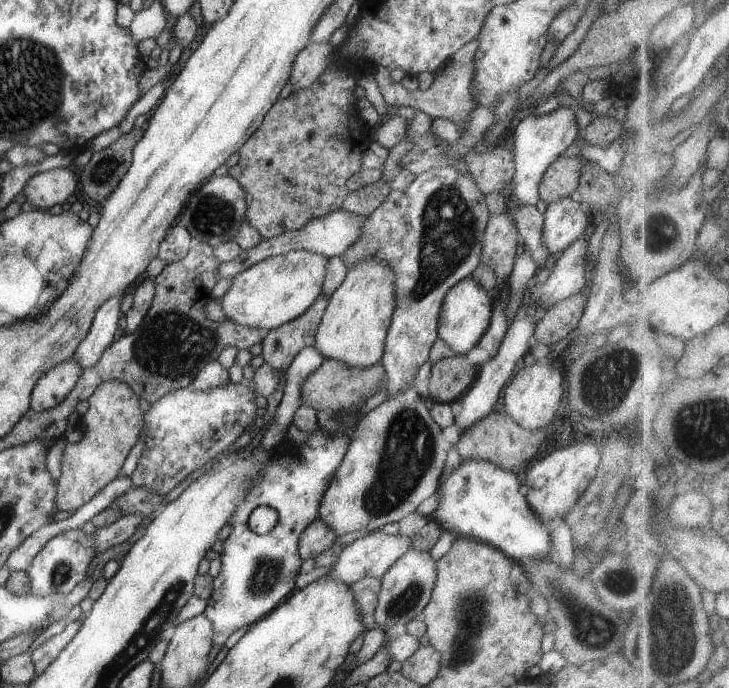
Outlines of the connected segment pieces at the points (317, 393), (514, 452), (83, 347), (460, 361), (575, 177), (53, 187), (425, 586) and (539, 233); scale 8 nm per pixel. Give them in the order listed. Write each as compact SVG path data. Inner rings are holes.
M327 359L322 362L322 366L318 366L312 374L306 376L300 388L300 402L311 406L316 411L336 413L340 410L348 410L358 402L362 402L364 398L368 401L379 392L380 386L385 386L382 384L384 378L386 378L386 372L380 362L370 368L348 368L344 362Z
M504 411L493 412L461 434L456 450L459 451L462 461L484 460L484 462L492 462L500 470L510 472L517 466L522 466L526 460L537 457L542 440L544 440L544 430L536 432L524 429Z
M116 294L112 298L106 298L94 316L93 324L86 337L80 342L76 348L74 358L80 368L83 370L94 366L100 356L104 354L106 348L112 344L116 338L116 330L118 330L118 321L121 316L120 306L124 294Z
M453 355L432 365L429 394L435 402L454 403L472 387L479 366L468 362L465 355Z
M576 155L564 156L552 162L541 179L540 199L552 204L565 197L576 197L582 166L586 161Z
M56 168L32 176L26 182L22 193L26 202L34 206L34 209L46 212L49 208L62 205L68 198L72 198L76 186L78 180L72 170Z
M413 547L408 548L406 554L402 554L381 579L377 608L373 614L376 623L391 632L403 630L410 620L421 616L422 610L430 602L436 578L438 578L438 566L430 551L422 552Z
M536 205L514 206L514 208L508 208L508 212L514 218L518 234L538 268L548 266L553 257L544 244L543 214L540 213Z

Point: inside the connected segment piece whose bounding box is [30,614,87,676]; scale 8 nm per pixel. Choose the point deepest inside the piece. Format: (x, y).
(44, 654)

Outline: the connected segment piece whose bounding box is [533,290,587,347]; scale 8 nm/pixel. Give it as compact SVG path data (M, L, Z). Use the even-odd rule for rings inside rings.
M585 290L558 302L550 310L545 310L536 324L533 338L543 345L552 346L578 327L586 304Z

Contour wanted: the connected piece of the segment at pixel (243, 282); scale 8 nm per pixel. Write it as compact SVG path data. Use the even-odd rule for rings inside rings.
M292 250L270 256L232 278L232 284L221 297L228 320L248 328L268 332L301 316L320 297L328 257L304 250Z

